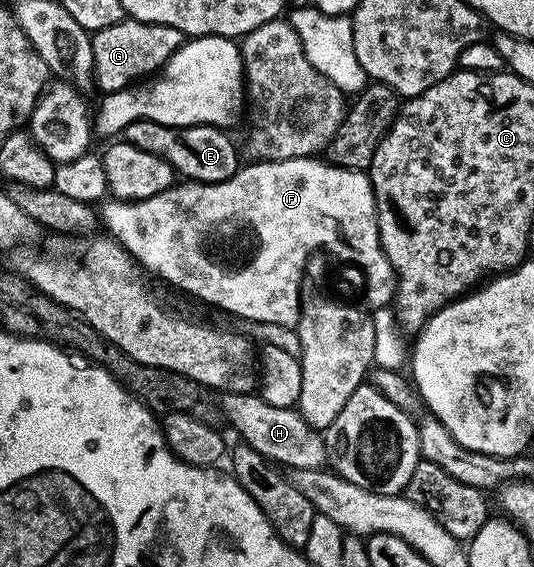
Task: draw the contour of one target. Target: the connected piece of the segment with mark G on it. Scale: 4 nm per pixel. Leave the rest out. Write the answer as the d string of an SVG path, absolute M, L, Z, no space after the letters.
M127 17L118 21L114 26L108 26L105 30L100 30L98 32L93 33L92 36L92 58L93 58L93 73L94 73L94 82L97 86L97 89L100 88L102 91L101 93L107 94L109 92L117 92L120 89L124 89L139 81L141 78L147 77L152 73L155 73L157 70L164 67L164 64L172 57L173 53L177 51L184 43L186 37L183 32L180 30L175 30L174 27L170 26L162 26L161 24L152 24L152 23L142 23L140 20L136 20L132 17Z

